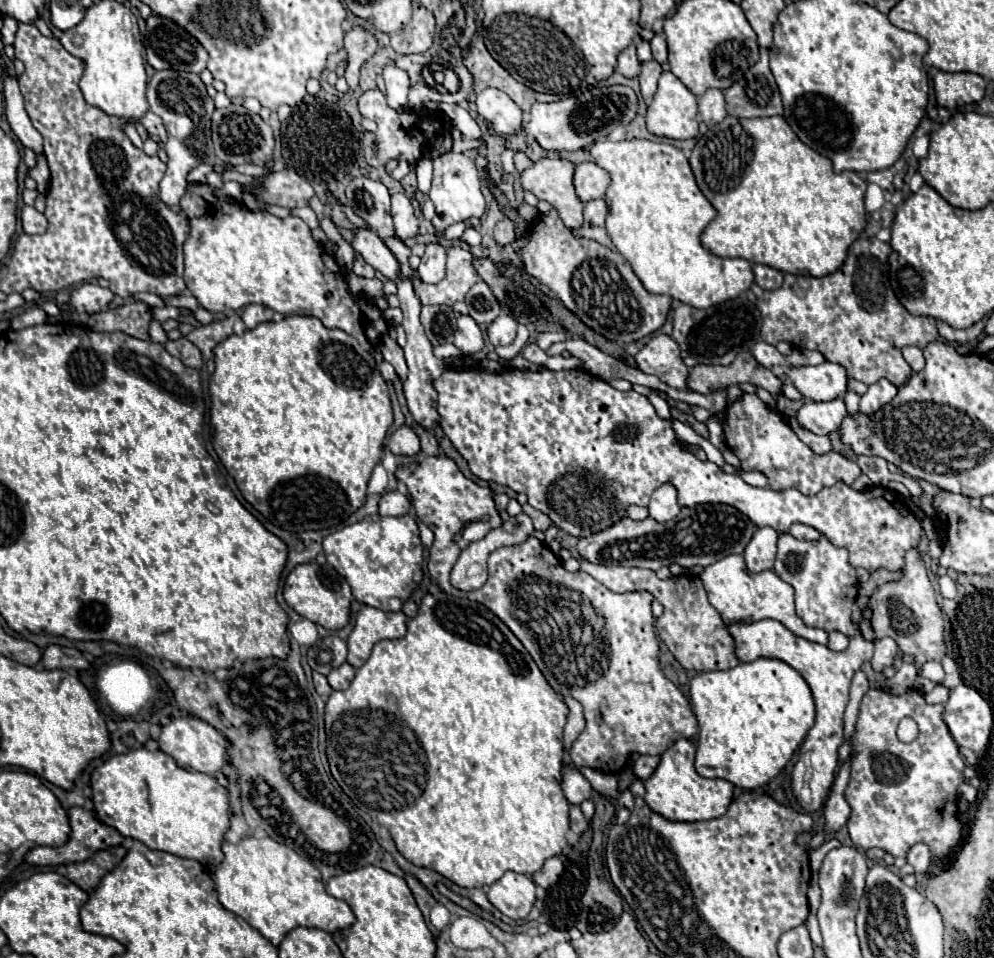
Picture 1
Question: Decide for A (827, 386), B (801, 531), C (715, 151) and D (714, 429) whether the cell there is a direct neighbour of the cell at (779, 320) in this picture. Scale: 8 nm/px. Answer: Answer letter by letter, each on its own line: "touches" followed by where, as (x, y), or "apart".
A: touches (840, 365)
B: apart
C: touches (827, 273)
D: apart

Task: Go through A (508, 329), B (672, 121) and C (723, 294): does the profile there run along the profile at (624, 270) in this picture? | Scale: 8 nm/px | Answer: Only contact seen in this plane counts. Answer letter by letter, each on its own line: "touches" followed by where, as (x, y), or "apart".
A: apart
B: apart
C: touches (640, 279)

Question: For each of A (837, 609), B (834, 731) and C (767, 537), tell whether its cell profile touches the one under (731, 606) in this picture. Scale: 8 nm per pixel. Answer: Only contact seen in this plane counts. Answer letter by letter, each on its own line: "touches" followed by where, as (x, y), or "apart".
A: touches (795, 605)
B: touches (784, 627)
C: touches (753, 572)

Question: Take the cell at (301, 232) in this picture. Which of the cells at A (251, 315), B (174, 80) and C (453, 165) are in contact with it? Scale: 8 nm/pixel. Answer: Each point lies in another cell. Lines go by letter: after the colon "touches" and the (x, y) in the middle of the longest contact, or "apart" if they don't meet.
A: touches (262, 305)
B: touches (183, 195)
C: apart

